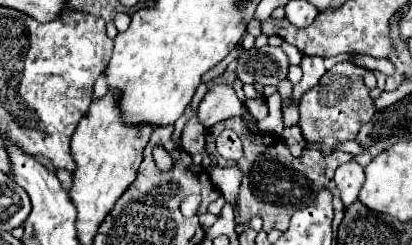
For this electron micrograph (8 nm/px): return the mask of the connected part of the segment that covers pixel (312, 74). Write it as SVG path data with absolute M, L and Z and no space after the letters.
M305 56L303 62L301 62L301 68L303 68L303 78L301 78L299 84L293 86L293 94L291 94L291 98L289 98L289 100L283 98L283 106L289 106L289 104L299 106L301 96L303 96L307 90L311 90L313 86L317 86L319 78L325 74L323 58L307 58L307 56Z

